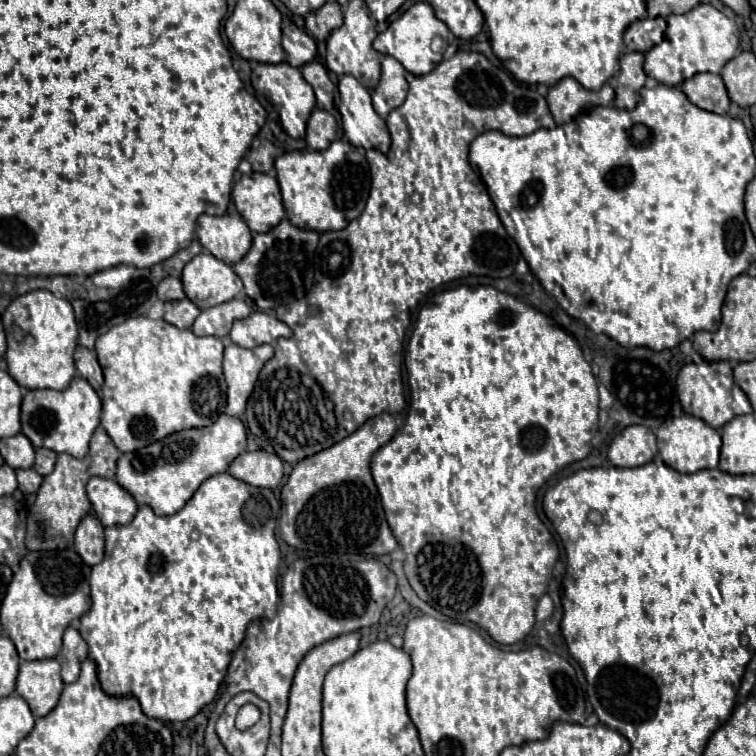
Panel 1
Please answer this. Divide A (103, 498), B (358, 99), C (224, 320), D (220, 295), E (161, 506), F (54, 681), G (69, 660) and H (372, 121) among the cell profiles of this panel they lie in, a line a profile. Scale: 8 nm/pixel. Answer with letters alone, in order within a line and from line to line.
A
B H
C
D
E
F
G

